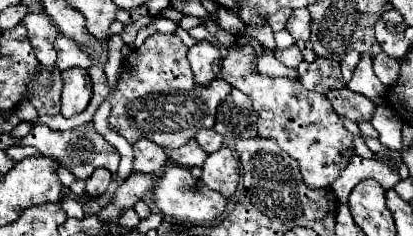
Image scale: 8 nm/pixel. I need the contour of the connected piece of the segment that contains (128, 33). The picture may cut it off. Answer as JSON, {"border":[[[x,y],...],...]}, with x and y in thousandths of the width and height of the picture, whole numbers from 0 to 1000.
{"border":[[[341,72],[341,81],[332,81],[327,97],[317,97],[317,106],[308,106],[298,131],[293,131],[293,148],[298,148],[298,174],[308,182],[308,191],[322,191],[322,174],[327,174],[327,148],[332,148],[332,131],[341,123],[341,114],[351,114],[351,106],[361,106],[370,89],[370,72]]]}

